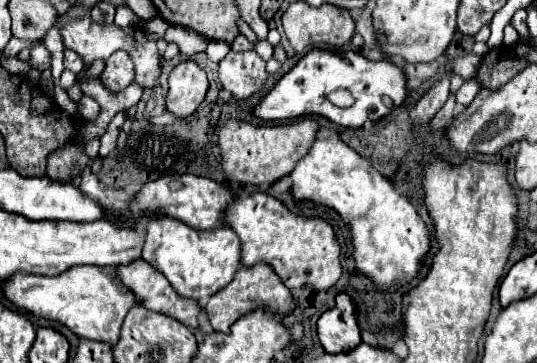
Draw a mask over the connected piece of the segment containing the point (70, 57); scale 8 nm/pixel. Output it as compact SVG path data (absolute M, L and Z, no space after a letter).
M66 50L64 52L64 66L65 69L72 71L74 74L78 74L84 68L84 62L76 52Z

